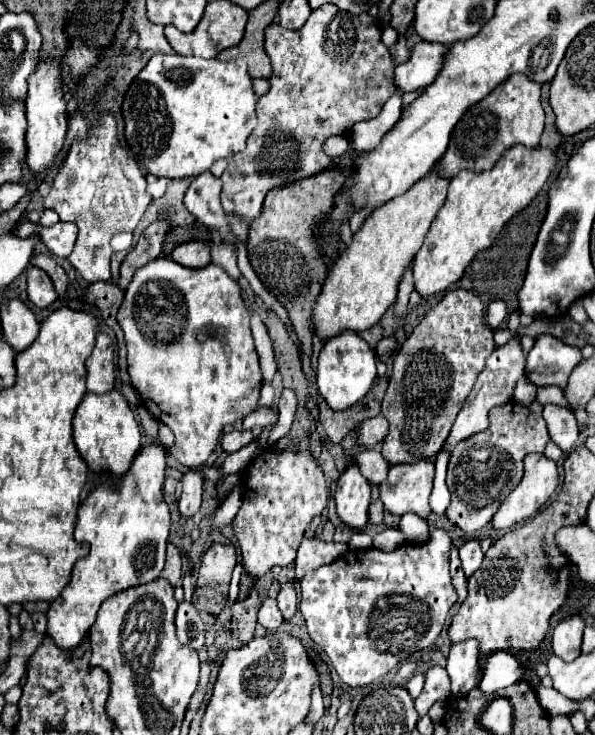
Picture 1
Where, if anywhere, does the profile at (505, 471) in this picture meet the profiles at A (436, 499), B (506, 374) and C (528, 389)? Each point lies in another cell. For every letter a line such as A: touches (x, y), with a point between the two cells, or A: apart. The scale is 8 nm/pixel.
A: touches (446, 483)
B: touches (482, 430)
C: touches (521, 402)

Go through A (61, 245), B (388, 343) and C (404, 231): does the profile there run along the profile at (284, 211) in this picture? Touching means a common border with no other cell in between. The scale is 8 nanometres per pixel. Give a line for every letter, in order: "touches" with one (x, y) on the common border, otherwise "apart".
A: apart
B: apart
C: touches (315, 301)

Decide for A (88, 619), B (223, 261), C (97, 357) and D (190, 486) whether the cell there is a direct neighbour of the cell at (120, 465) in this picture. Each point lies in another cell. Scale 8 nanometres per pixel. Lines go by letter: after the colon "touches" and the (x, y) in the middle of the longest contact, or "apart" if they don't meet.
A: touches (125, 471)
B: apart
C: touches (101, 393)
D: apart

